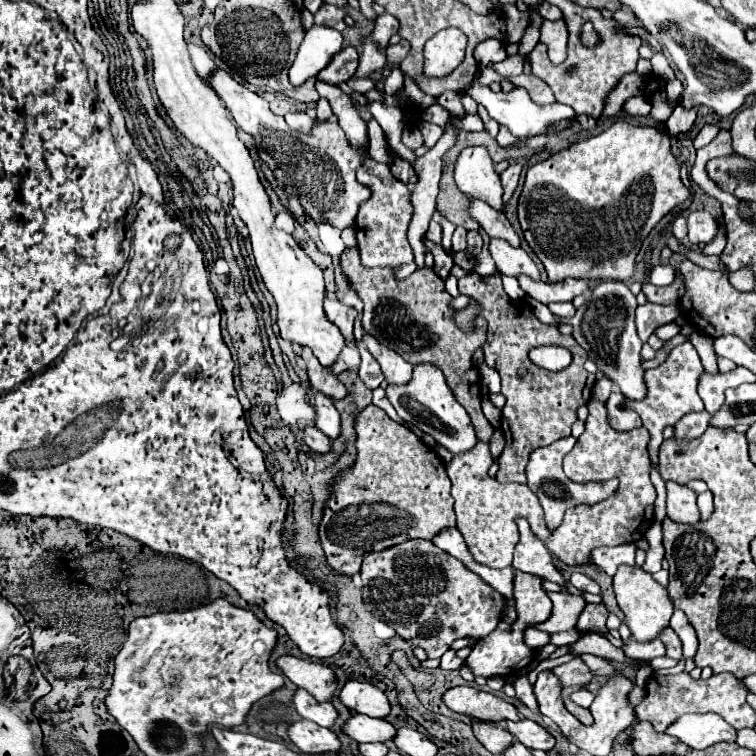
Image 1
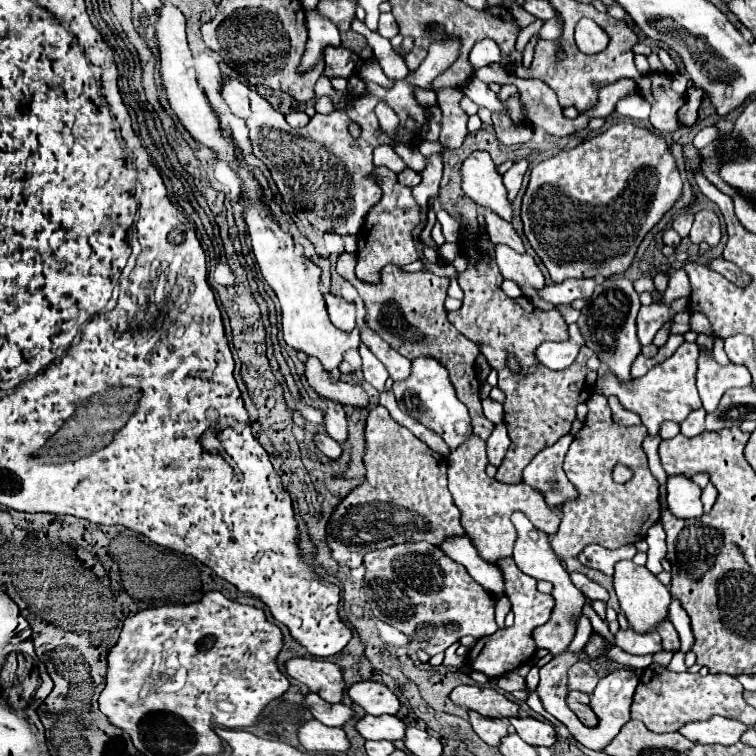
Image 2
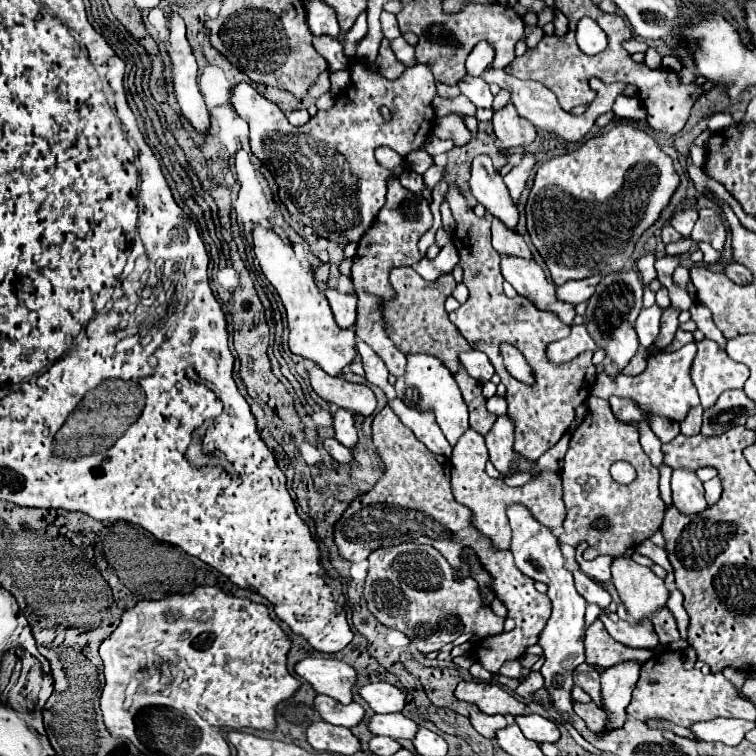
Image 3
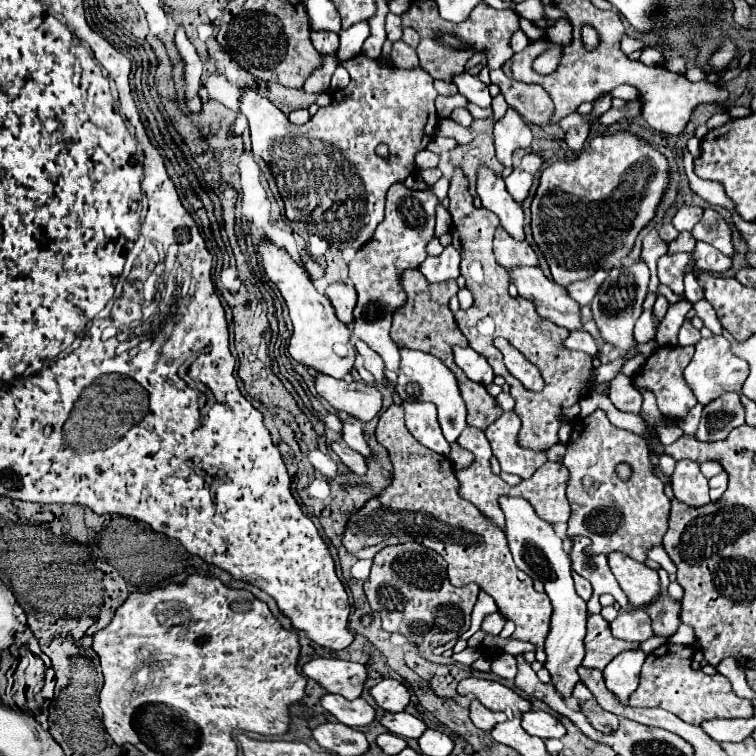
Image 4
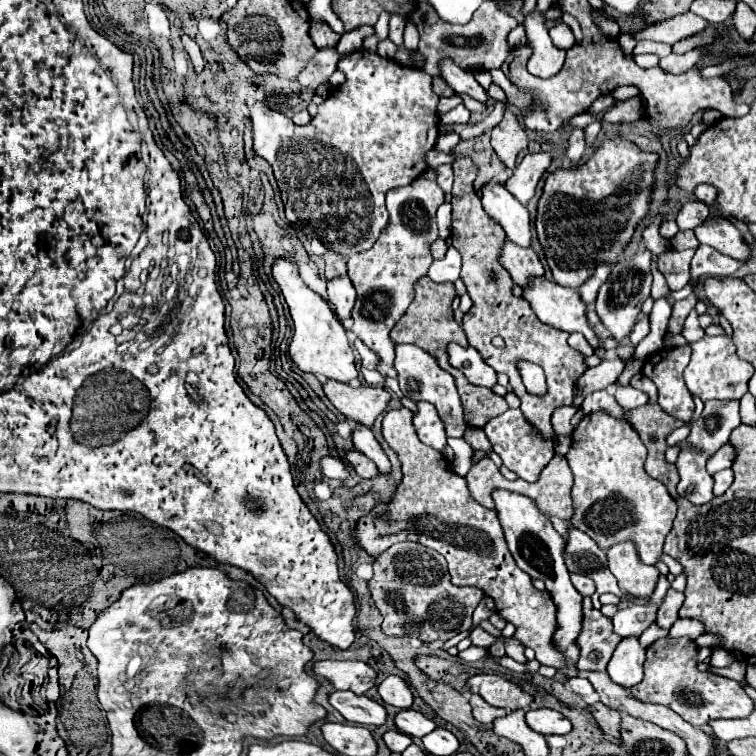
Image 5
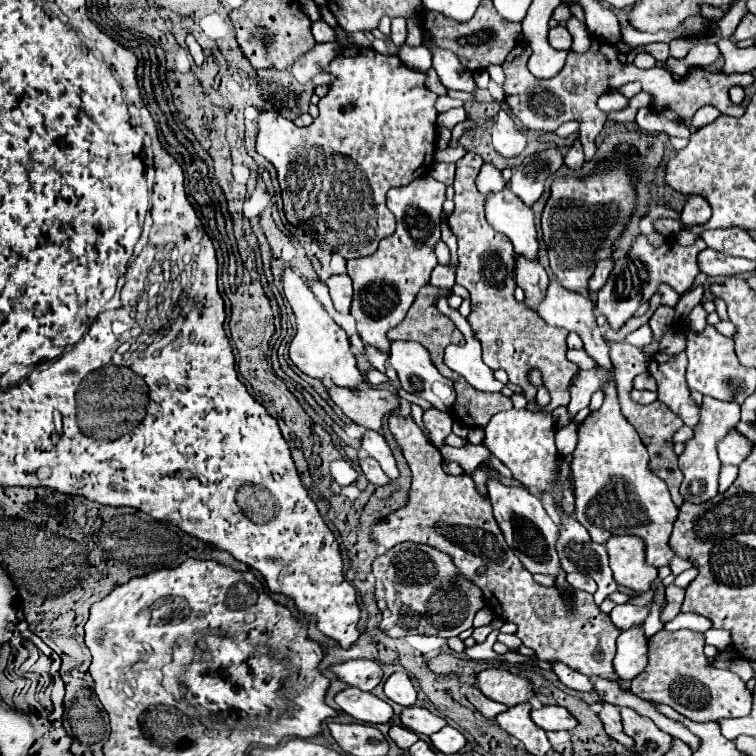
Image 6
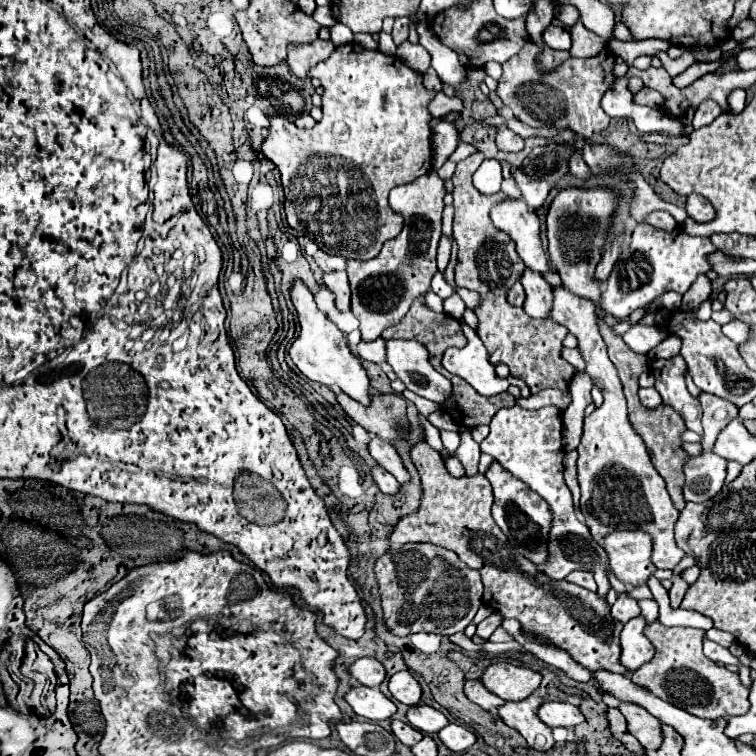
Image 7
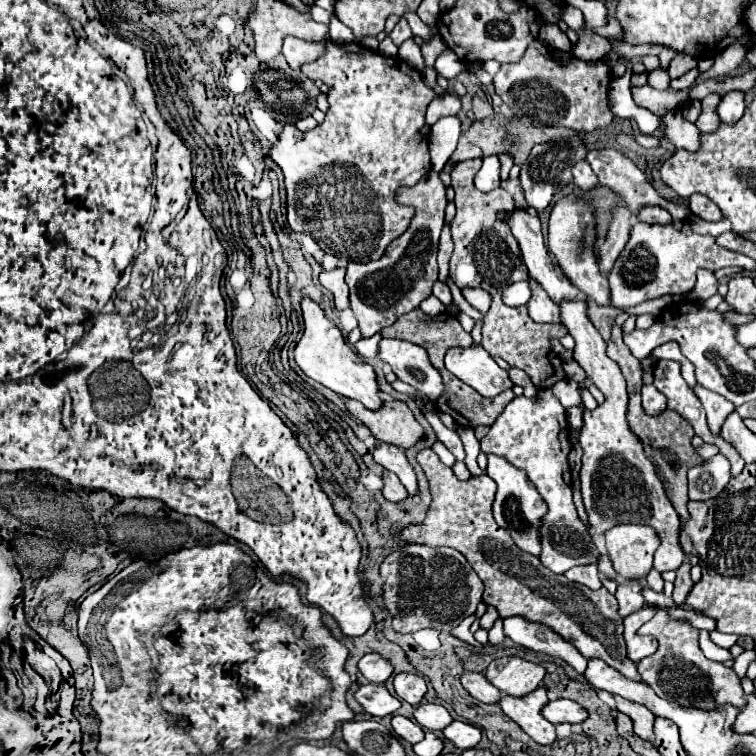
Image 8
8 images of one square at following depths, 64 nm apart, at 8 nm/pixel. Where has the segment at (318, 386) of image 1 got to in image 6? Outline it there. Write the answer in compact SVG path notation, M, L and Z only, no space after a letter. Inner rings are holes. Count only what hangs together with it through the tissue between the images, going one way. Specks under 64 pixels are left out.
M338 386L328 388L330 398L342 408L342 412L354 420L356 424L378 432L382 428L382 420L388 414L394 414L394 410L400 406L396 392L390 390L344 390Z

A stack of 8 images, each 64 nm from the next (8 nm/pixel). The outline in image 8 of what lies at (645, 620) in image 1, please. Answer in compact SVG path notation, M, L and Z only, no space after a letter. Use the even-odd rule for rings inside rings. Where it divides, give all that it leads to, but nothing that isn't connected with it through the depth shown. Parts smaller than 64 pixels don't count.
M618 524L604 536L618 576L644 578L652 570L652 556L660 546L656 530L644 524Z

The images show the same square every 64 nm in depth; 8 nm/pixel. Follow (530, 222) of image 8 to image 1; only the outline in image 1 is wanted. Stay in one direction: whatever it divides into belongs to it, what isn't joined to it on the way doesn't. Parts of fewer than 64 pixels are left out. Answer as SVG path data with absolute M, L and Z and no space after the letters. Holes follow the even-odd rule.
M472 146L462 150L456 162L456 184L458 188L474 200L482 200L496 208L498 212L504 212L502 202L502 184L500 176L494 172L494 162L488 156L488 150L482 146Z

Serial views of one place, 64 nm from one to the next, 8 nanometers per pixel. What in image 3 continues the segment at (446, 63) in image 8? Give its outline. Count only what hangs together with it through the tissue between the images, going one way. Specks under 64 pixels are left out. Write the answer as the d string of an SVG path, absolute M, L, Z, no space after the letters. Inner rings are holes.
M466 74L460 82L458 82L460 92L478 108L492 108L492 92L488 88L488 84L482 78L474 78L470 74Z

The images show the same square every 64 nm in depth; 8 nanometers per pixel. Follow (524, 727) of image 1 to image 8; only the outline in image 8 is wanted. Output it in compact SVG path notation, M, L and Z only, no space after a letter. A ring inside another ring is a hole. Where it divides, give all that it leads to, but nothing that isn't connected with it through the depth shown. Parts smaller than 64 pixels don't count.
M558 698L558 700L548 702L544 706L542 714L552 724L562 724L562 722L576 724L576 722L584 722L588 718L588 712L586 712L586 708L582 704L578 704L574 700L566 700L566 698Z

